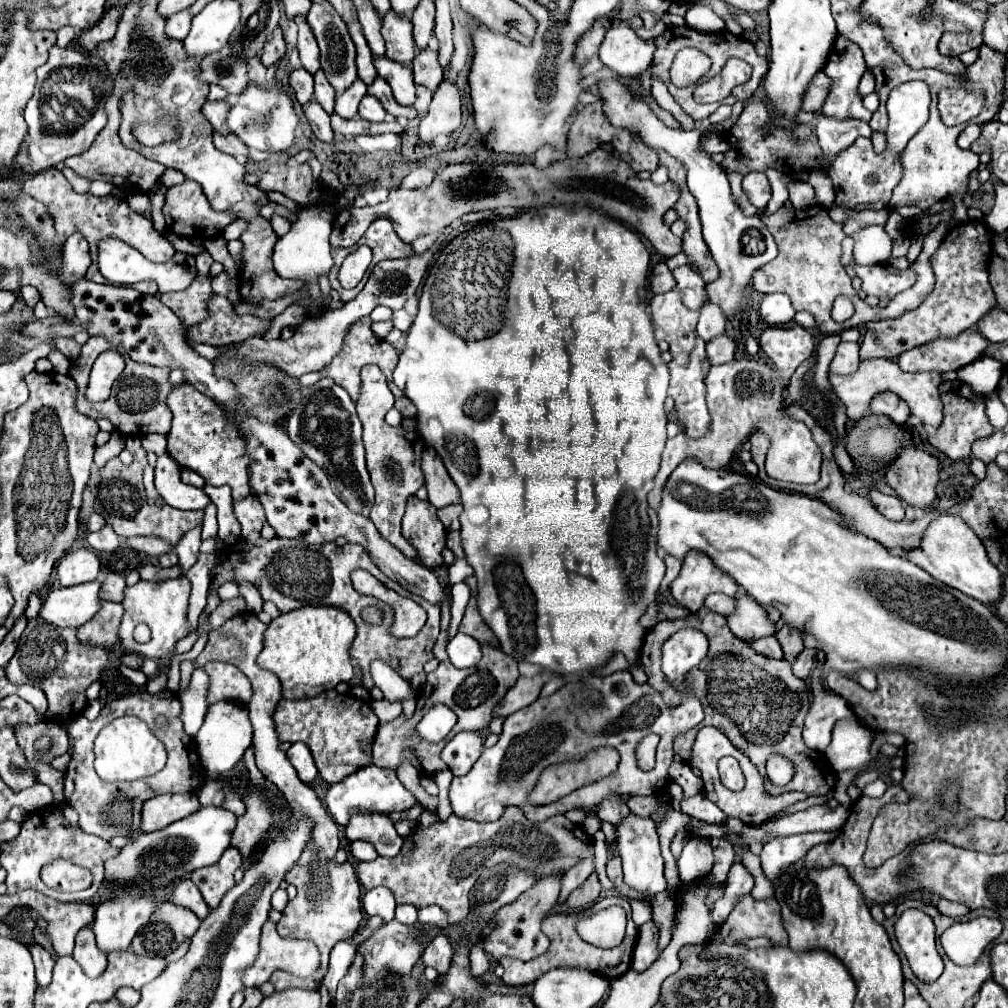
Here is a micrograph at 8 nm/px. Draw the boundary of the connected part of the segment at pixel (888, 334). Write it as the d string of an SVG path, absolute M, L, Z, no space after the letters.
M981 221L957 223L949 229L939 251L933 255L935 263L935 287L921 301L917 309L905 311L897 319L871 321L865 325L861 341L861 359L885 357L897 359L903 351L919 347L935 337L955 337L961 331L973 327L989 309L995 307L995 295L989 283L987 265L993 255L993 233Z

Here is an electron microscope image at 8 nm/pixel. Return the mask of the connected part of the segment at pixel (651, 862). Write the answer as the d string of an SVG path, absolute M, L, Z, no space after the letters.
M629 813L615 827L615 833L617 833L615 851L623 859L623 873L625 873L627 885L631 885L633 889L641 891L647 897L653 897L659 891L665 891L667 881L663 877L663 857L661 857L661 851L659 851L659 835L655 831L655 823L651 819Z

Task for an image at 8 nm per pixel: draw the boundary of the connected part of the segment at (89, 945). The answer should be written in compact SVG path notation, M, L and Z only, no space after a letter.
M83 927L79 931L77 941L75 941L73 959L83 967L83 971L89 977L97 977L97 975L101 975L105 971L105 967L107 967L107 953L99 951L91 927Z

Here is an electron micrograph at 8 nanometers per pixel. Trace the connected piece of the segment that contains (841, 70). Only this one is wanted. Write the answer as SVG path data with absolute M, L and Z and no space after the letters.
M843 35L837 37L835 45L833 45L833 55L837 57L837 61L827 61L823 71L829 75L829 79L833 81L831 83L831 93L829 97L825 99L825 105L823 105L823 113L825 115L831 115L831 117L837 117L837 119L847 119L847 117L853 117L853 119L863 119L863 121L869 121L871 119L871 111L863 107L863 97L859 95L857 87L859 87L859 79L861 75L865 73L867 65L865 65L865 59L863 59L863 53L861 53L861 47L857 47L857 43L845 39Z

